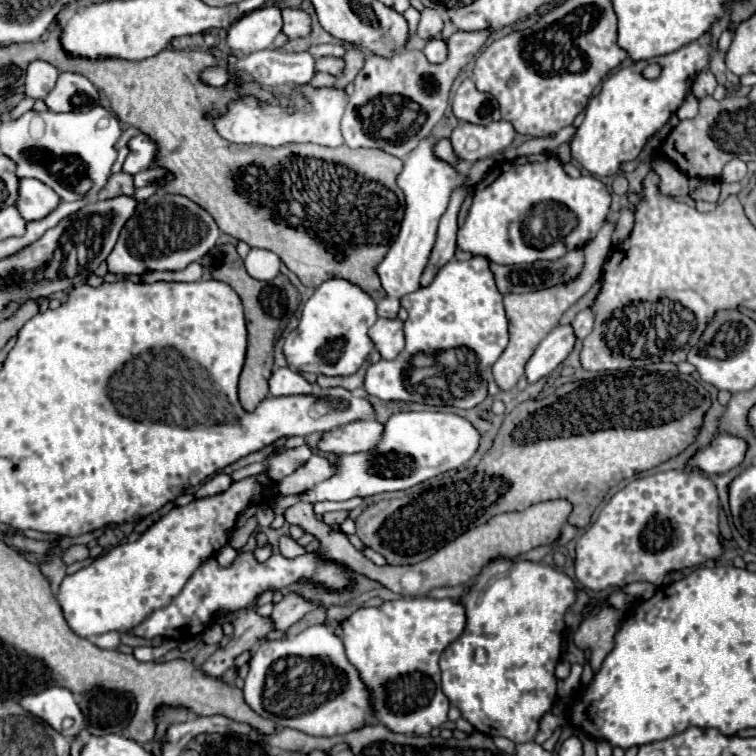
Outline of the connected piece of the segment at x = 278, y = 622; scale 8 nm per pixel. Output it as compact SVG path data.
M290 592L282 598L282 602L278 602L270 614L276 630L288 630L294 622L298 622L304 614L316 610L318 604L304 598L302 594L296 594L296 592Z

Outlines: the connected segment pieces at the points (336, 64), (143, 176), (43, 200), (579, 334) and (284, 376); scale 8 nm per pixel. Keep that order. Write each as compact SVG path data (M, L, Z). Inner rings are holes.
M320 58L316 62L318 72L330 72L330 74L338 74L342 70L342 66L344 66L342 58Z
M153 167L138 174L133 175L134 186L143 188L151 183L159 181L166 173L161 167Z
M22 178L20 180L20 198L16 208L20 210L22 218L28 222L46 218L56 206L60 204L60 198L56 198L56 192L50 186L44 186L42 182Z
M586 308L586 310L578 312L572 326L574 326L576 338L586 338L594 330L594 312L592 312L592 308Z
M274 368L270 376L270 394L272 396L290 396L290 394L312 394L314 386L296 370Z

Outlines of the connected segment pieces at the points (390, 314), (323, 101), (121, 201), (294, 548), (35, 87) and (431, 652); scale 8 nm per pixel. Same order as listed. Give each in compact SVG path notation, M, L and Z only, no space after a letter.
M424 138L424 142L420 142L420 146L416 146L416 150L412 150L412 154L404 160L404 170L398 174L396 180L406 196L406 212L404 212L404 222L400 226L400 234L392 244L392 248L388 250L384 262L380 262L380 270L378 270L382 286L388 294L388 298L378 302L380 318L390 318L390 320L396 318L400 310L400 298L420 288L420 276L432 252L440 216L446 212L450 194L458 186L456 170L446 162L434 158L432 144L434 144L432 138Z
M296 86L298 92L304 94L304 104L296 106L296 114L286 114L278 106L260 104L256 98L242 98L228 106L226 114L214 118L218 132L230 142L238 144L262 144L262 146L282 146L288 142L314 142L324 146L340 146L344 138L340 134L340 118L346 108L346 96L342 90L336 88L312 88Z
M122 194L122 196L114 198L114 224L110 226L110 230L106 230L106 238L108 236L112 238L112 234L120 232L120 228L126 224L126 220L134 214L136 206L138 206L138 200L134 196Z
M282 536L280 538L280 552L286 556L286 558L296 558L296 556L304 556L306 554L306 550L304 548L300 548L290 536Z
M42 60L32 62L26 70L26 80L24 80L26 96L44 98L56 86L58 76L60 76L60 72L52 64L42 62Z
M402 598L378 608L360 608L346 618L336 636L346 646L348 660L360 670L372 690L376 718L400 734L426 736L448 720L450 702L440 686L440 656L466 628L464 604L452 598Z

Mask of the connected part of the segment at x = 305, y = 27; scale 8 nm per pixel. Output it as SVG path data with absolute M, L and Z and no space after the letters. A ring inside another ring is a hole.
M282 8L282 32L288 38L298 38L298 36L306 36L310 32L310 18L304 10L296 10L296 8Z

